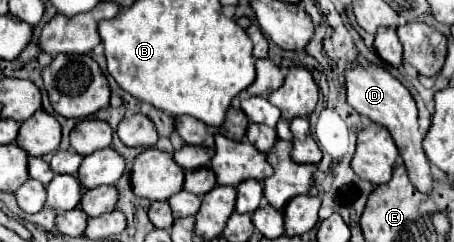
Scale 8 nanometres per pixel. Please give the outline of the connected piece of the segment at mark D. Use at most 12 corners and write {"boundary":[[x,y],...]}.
{"boundary":[[348,62],[348,104],[392,134],[410,182],[432,192],[416,102],[388,70]]}

